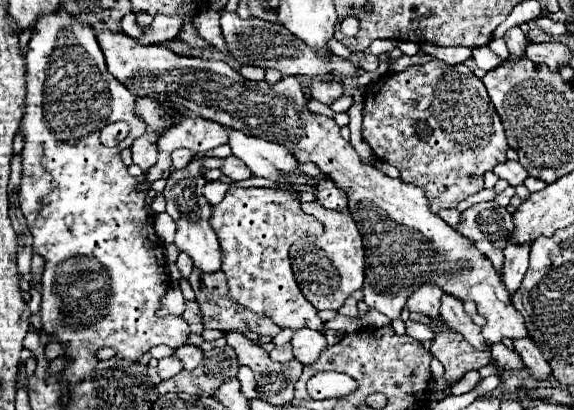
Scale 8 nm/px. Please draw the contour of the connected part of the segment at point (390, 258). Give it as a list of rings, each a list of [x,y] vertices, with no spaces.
[[[99,31],[95,37],[109,73],[133,95],[173,101],[193,117],[211,119],[245,131],[245,135],[285,145],[297,161],[313,161],[345,189],[349,193],[349,213],[365,245],[363,301],[369,307],[375,307],[391,321],[399,319],[405,301],[421,283],[437,283],[443,293],[477,305],[477,311],[487,319],[481,331],[487,343],[501,343],[503,337],[527,337],[521,313],[511,305],[509,291],[497,277],[491,261],[471,239],[465,239],[439,215],[429,211],[429,203],[419,187],[393,179],[375,165],[359,161],[357,151],[339,135],[339,125],[333,119],[307,111],[305,93],[297,77],[283,77],[275,85],[269,85],[267,81],[245,79],[223,61],[177,55],[161,43],[141,45],[125,33]]]

